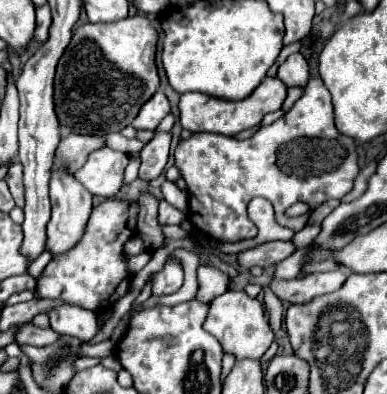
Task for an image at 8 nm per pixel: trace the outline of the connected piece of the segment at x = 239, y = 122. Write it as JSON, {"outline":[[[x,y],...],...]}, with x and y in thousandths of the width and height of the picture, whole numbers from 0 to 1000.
{"outline":[[[687,193],[672,208],[672,218],[630,254],[579,254],[522,234],[491,234],[465,244],[465,315],[470,325],[496,335],[558,335],[558,340],[605,345],[636,325],[672,315],[682,289],[724,279],[734,249],[739,249],[739,213],[729,213],[729,203],[718,203],[713,193],[708,198]]]}

